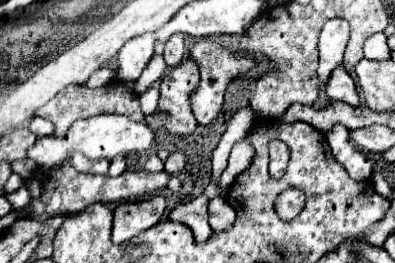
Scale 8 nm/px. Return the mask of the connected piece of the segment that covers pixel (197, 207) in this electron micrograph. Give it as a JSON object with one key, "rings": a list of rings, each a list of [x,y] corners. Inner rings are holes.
{"rings":[[[214,181],[206,187],[206,191],[192,199],[192,201],[186,201],[186,203],[180,203],[176,205],[172,211],[170,211],[170,219],[172,221],[180,221],[184,225],[188,225],[196,237],[196,241],[206,241],[210,235],[212,235],[212,229],[208,225],[208,201],[216,195],[226,195],[228,189],[220,189]]]}

